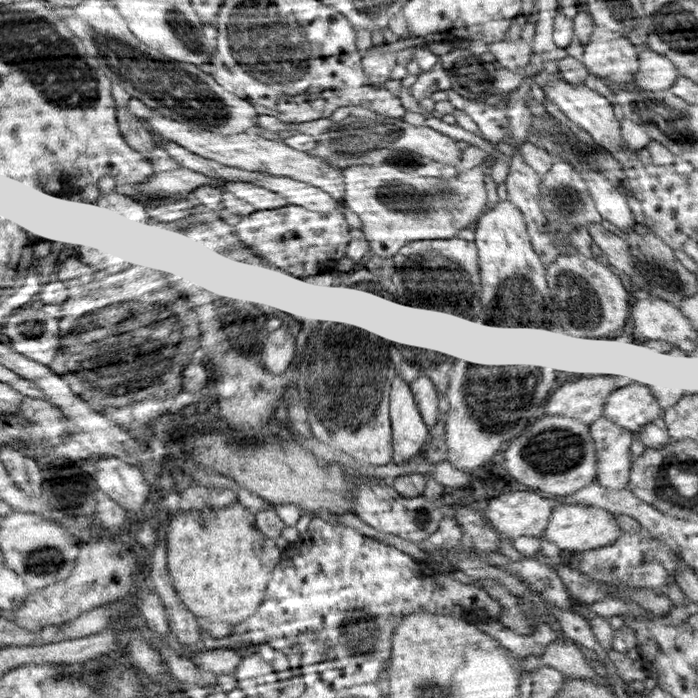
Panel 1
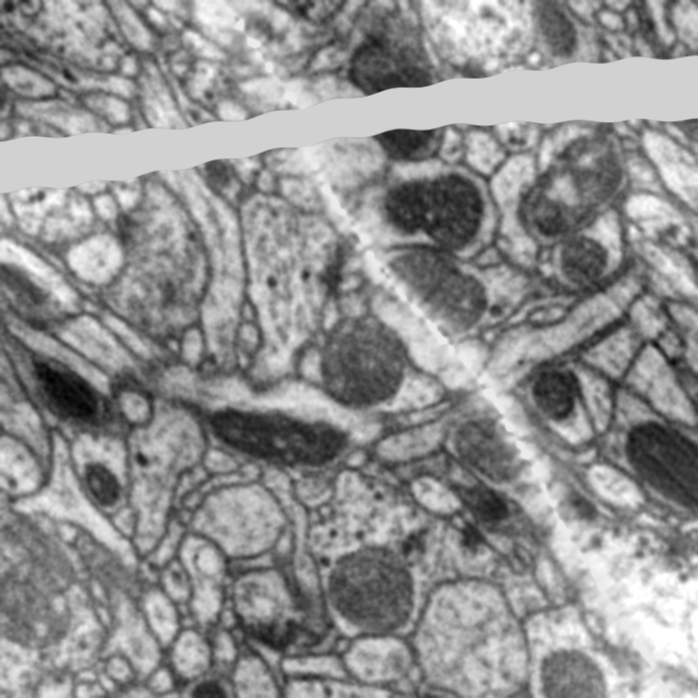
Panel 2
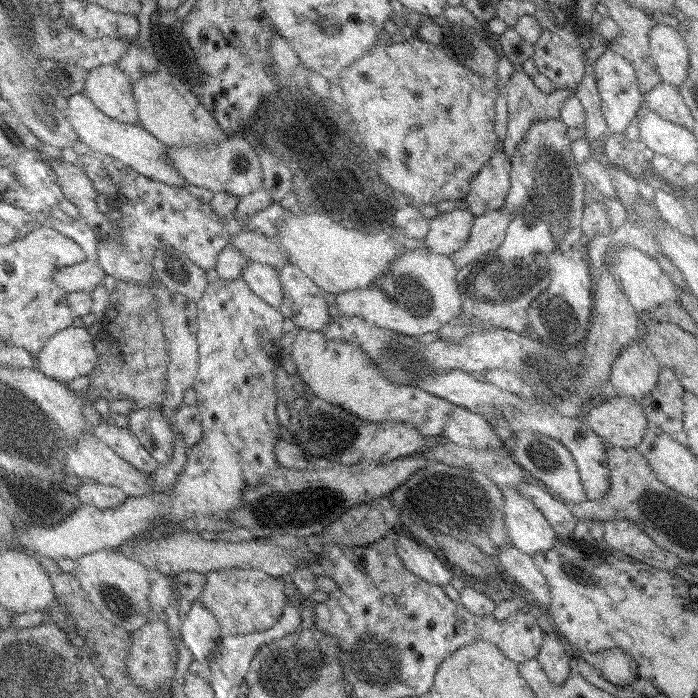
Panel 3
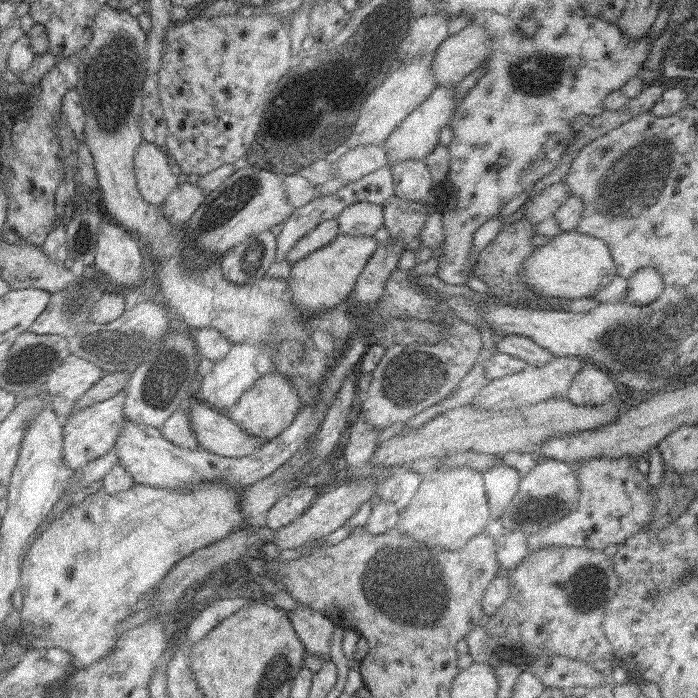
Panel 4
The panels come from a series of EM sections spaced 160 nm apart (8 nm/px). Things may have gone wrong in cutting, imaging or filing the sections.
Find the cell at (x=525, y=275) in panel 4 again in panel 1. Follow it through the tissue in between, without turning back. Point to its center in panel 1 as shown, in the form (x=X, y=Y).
(x=33, y=333)

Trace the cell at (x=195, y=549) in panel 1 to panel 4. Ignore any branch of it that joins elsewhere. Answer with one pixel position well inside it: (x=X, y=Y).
(x=450, y=508)

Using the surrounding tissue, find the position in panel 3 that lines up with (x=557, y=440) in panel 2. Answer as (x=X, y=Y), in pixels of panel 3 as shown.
(x=554, y=508)

